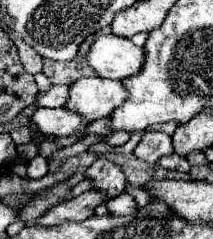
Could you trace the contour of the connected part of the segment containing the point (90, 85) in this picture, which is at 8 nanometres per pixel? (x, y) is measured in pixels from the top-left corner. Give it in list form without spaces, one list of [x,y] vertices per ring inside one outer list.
[[[100,76],[80,78],[70,86],[68,102],[64,106],[82,116],[86,122],[94,122],[110,116],[112,110],[126,100],[124,96],[126,90],[120,80],[108,80]]]

